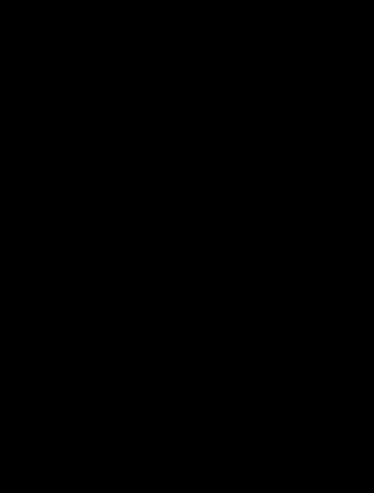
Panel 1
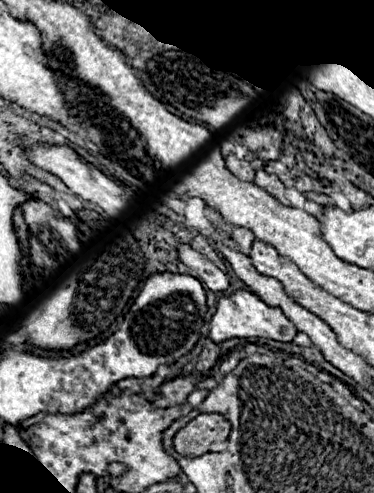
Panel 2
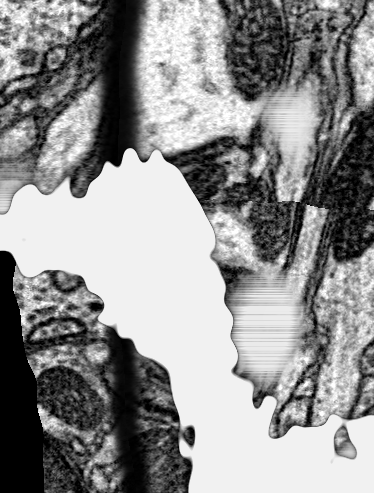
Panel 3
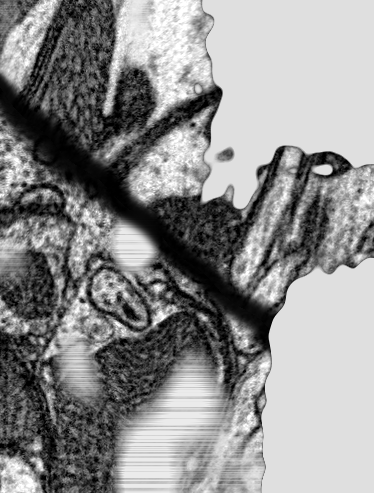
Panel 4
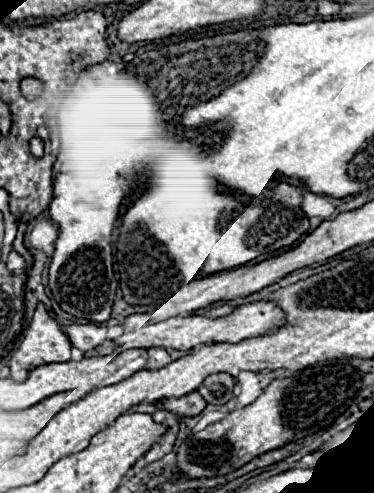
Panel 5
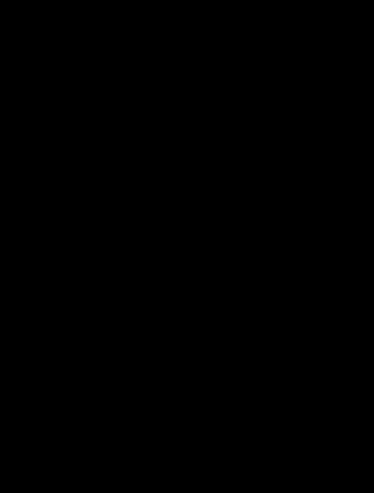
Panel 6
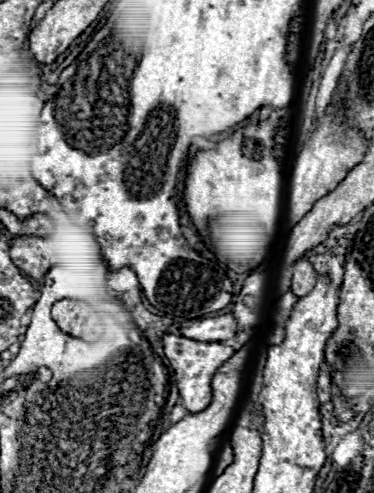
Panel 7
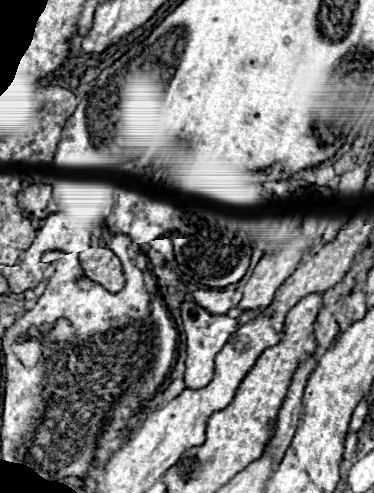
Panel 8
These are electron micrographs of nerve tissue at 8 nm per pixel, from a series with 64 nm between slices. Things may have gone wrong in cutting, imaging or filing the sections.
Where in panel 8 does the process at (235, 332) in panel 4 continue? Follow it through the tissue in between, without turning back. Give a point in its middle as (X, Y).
(207, 335)

